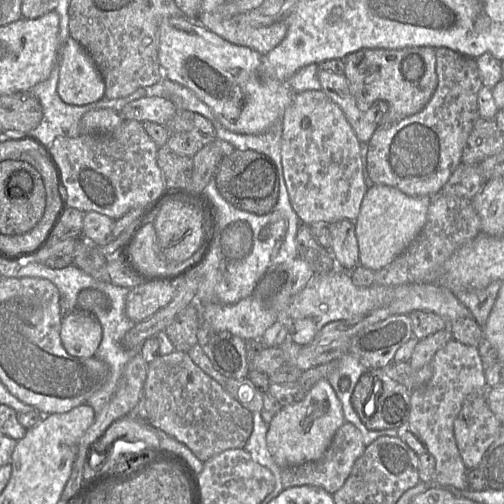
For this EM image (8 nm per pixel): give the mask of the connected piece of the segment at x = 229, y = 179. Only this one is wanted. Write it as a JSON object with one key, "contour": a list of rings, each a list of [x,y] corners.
{"contour":[[[254,150],[234,151],[224,156],[215,173],[218,191],[230,204],[256,215],[272,211],[279,197],[279,179],[274,162],[265,154]]]}

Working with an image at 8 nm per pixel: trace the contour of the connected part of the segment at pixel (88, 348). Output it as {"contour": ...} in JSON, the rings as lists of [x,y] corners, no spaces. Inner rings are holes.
{"contour":[[[76,309],[63,315],[60,338],[69,355],[90,358],[101,343],[102,327],[94,314]]]}

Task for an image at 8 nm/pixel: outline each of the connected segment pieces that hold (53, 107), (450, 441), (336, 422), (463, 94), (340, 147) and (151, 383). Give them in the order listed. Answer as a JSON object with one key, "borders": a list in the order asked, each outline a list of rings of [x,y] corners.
{"borders":[[[[59,58],[57,63],[52,69],[50,76],[46,80],[39,82],[31,89],[32,93],[38,98],[38,100],[41,103],[43,109],[43,118],[40,124],[34,130],[29,132],[29,134],[36,137],[46,146],[51,145],[54,139],[56,139],[57,137],[73,138],[80,135],[80,121],[86,112],[101,108],[112,109],[117,112],[120,112],[121,109],[126,104],[134,100],[144,98],[146,96],[146,89],[139,88],[132,94],[123,98],[107,99],[103,97],[101,100],[97,102],[93,102],[83,106],[70,105],[65,103],[58,95],[57,92],[58,76],[59,76]]],[[[452,339],[436,352],[431,367],[431,379],[411,391],[408,424],[411,431],[425,442],[427,452],[435,458],[434,482],[441,487],[467,490],[467,468],[457,447],[454,421],[470,393],[483,390],[487,392],[482,361],[476,347]]],[[[322,379],[302,401],[283,406],[273,415],[266,436],[269,452],[281,469],[317,461],[323,457],[335,433],[345,422],[339,398],[328,379]]],[[[445,47],[436,48],[435,55],[436,55],[436,74],[437,74],[438,83],[435,92],[433,93],[427,105],[420,112],[412,116],[406,117],[395,124],[392,124],[390,126],[377,127],[371,139],[367,143],[368,151],[367,151],[366,169],[370,180],[374,184],[381,184],[381,185],[394,187],[400,190],[401,192],[403,192],[404,194],[413,197],[433,196],[441,192],[442,188],[449,180],[451,174],[462,163],[463,149],[473,129],[475,121],[479,119],[478,92],[483,87],[483,83],[479,74],[476,60],[474,58],[464,56],[456,51],[453,51]]],[[[307,90],[299,93],[294,93],[293,100],[290,106],[285,110],[280,122],[281,125],[281,157],[283,176],[287,186],[290,203],[303,224],[311,226],[314,223],[332,224],[340,220],[356,221],[360,213],[361,203],[368,189],[364,179],[364,172],[361,167],[360,156],[360,141],[354,133],[351,125],[345,118],[342,110],[334,103],[322,90]]],[[[174,351],[148,364],[143,419],[186,445],[203,463],[229,449],[243,449],[253,431],[253,413],[204,373],[189,354]]]]}

